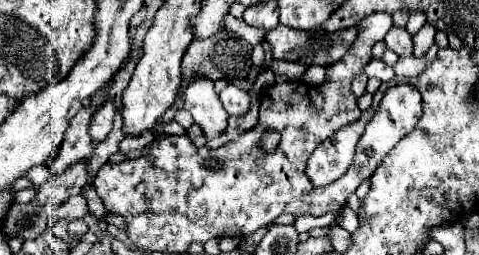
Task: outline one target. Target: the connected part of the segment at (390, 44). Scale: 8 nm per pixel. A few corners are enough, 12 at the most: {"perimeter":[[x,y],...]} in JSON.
{"perimeter":[[392,27],[384,43],[396,55],[412,53],[412,35]]}

